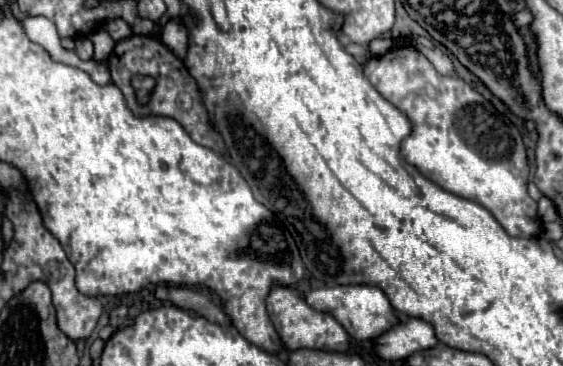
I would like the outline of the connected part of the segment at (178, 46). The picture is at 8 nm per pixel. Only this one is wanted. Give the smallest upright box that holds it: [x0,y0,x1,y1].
[161,20,185,58]

